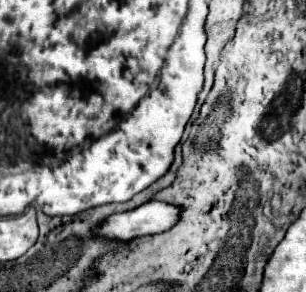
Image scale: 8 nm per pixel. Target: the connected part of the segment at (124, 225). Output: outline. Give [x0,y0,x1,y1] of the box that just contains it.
[102,201,180,241]

